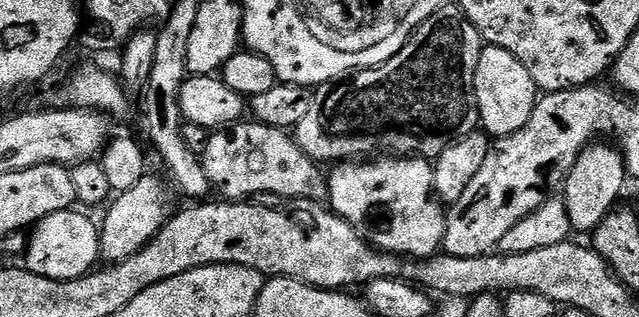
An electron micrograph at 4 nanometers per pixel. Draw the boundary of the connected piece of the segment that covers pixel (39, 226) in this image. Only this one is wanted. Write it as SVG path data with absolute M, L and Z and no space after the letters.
M77 210L50 214L37 220L26 240L26 267L42 278L77 280L97 267L100 255L100 230L97 221Z

